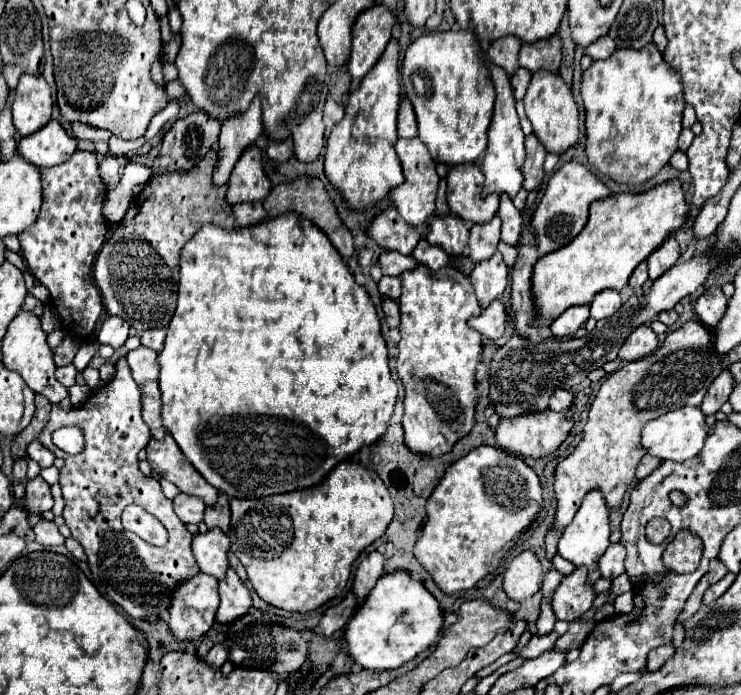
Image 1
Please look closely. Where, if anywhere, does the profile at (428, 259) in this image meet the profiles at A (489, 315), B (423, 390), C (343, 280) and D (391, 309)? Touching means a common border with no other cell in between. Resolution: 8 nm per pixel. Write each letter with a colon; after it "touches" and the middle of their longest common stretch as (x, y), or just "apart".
A: apart
B: touches (429, 268)
C: apart
D: apart

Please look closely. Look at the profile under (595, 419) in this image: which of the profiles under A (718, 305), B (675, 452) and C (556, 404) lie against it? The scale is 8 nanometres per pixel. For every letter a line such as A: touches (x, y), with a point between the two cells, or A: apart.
A: touches (704, 324)
B: touches (659, 416)
C: apart

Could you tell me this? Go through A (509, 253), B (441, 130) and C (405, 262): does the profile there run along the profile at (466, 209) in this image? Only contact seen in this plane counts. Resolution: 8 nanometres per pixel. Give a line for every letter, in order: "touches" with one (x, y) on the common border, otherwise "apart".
A: apart
B: touches (463, 164)
C: apart

